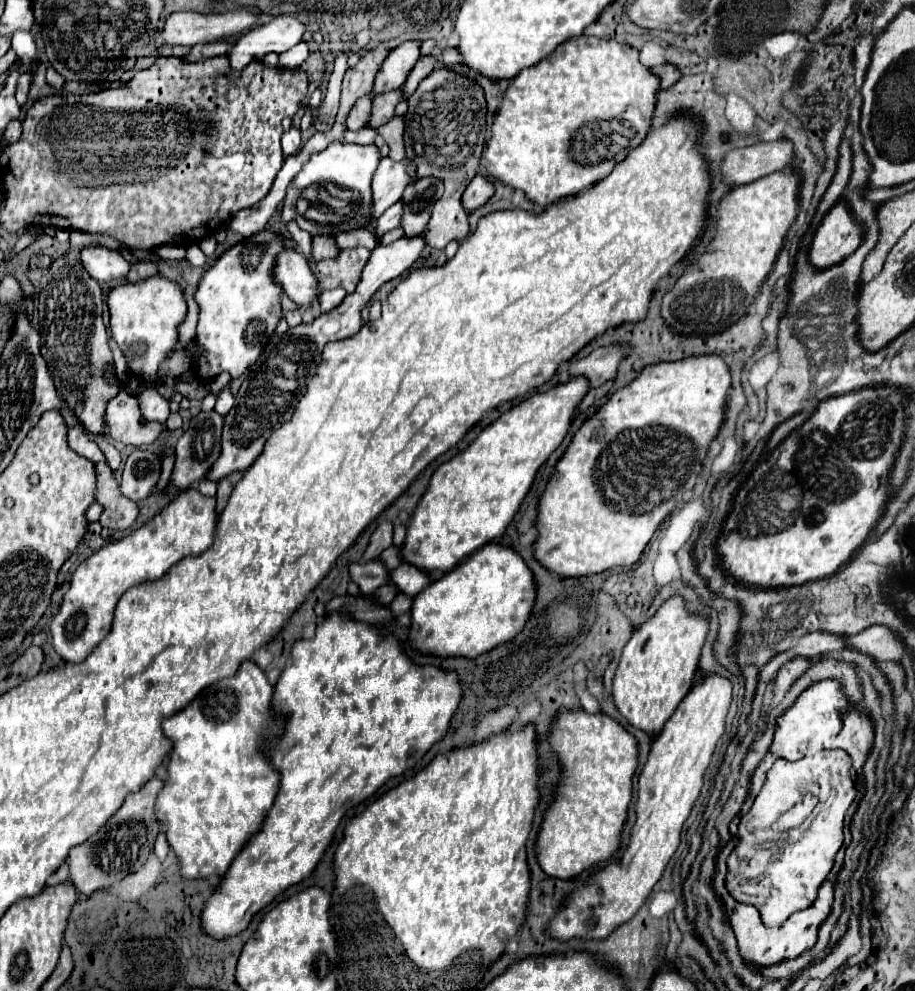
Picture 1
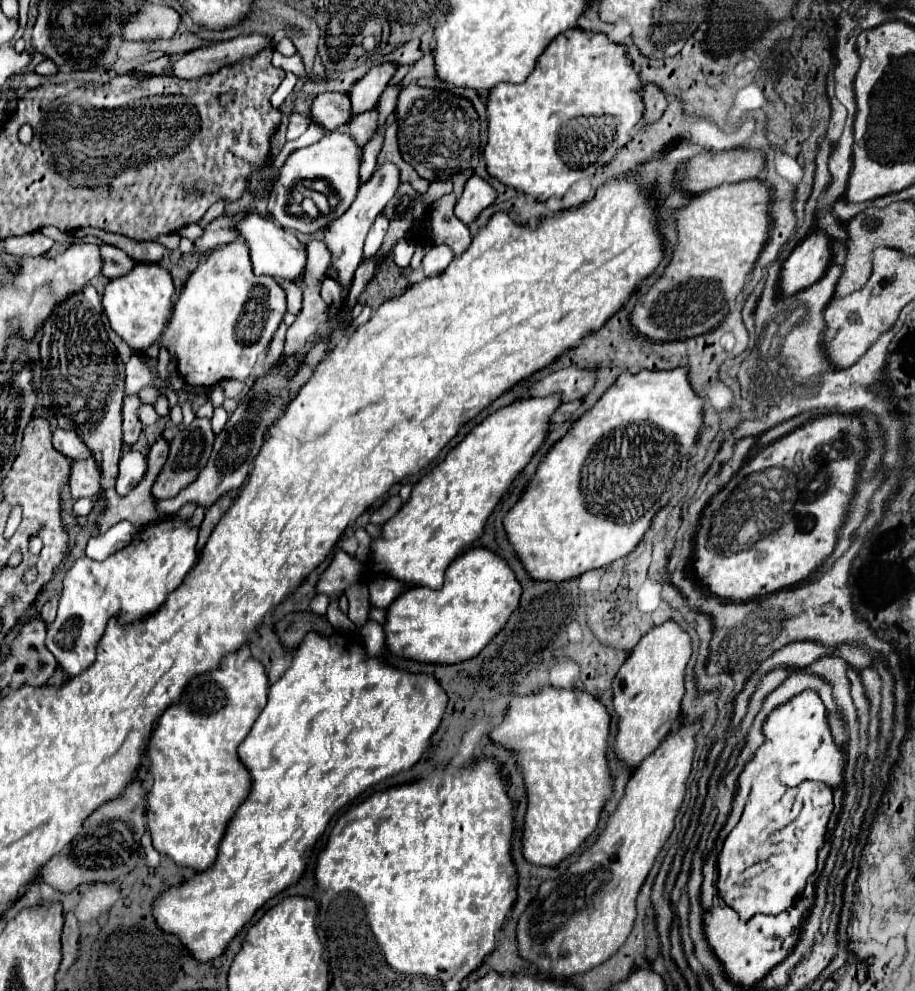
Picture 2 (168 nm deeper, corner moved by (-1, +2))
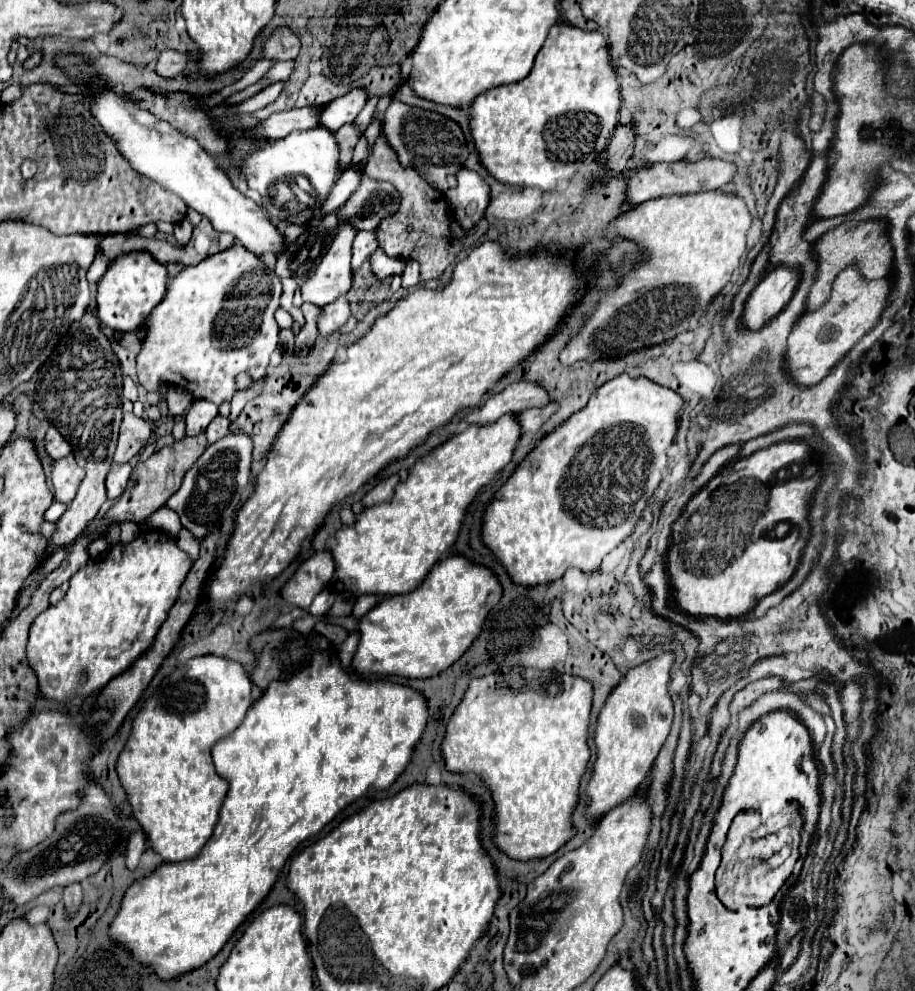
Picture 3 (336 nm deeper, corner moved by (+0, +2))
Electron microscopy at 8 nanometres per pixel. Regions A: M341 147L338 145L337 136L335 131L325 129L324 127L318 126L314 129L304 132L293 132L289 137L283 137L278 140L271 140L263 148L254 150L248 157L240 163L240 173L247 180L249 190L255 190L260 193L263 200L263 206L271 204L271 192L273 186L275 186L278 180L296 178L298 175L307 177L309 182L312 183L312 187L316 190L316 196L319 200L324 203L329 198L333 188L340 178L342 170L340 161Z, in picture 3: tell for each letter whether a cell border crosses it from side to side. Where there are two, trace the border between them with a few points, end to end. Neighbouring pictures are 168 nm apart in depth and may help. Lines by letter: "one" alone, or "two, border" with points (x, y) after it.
A: one

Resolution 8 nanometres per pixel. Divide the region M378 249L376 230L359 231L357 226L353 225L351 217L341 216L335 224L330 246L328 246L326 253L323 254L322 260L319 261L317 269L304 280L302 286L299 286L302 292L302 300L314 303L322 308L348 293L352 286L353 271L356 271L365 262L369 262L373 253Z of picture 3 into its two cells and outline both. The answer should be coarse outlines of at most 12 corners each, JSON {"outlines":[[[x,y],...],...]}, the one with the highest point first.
{"outlines":[[[351,217],[335,224],[317,269],[299,286],[320,308],[352,286]],[[376,230],[359,231],[352,245],[353,271],[379,249]]]}

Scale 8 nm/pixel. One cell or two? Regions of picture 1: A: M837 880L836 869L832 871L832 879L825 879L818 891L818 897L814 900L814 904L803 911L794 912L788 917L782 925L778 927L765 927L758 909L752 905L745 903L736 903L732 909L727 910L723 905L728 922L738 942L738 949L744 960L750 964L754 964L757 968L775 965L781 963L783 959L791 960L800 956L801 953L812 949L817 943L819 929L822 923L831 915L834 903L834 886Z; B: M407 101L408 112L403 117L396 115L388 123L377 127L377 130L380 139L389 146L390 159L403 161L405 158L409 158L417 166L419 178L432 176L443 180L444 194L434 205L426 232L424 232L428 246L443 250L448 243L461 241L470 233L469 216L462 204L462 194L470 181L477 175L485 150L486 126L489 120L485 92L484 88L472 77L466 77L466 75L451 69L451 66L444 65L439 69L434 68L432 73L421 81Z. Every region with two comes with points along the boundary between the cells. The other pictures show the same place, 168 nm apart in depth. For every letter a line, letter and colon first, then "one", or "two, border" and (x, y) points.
A: one
B: two, border (403, 117), (403, 141), (407, 157)

